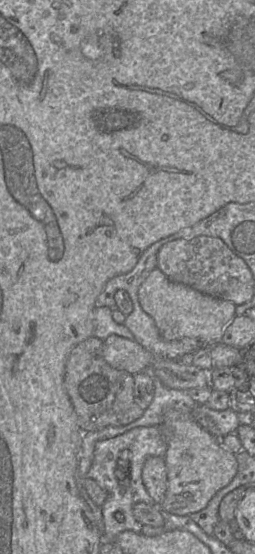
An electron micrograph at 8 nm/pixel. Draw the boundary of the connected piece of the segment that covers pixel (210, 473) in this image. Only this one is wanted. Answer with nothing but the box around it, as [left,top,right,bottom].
[159,410,237,516]

